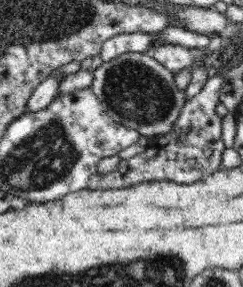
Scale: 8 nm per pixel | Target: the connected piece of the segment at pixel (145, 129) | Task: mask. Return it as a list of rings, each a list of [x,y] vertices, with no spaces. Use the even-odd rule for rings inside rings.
[[[131,52],[117,55],[105,61],[94,72],[92,91],[101,105],[115,122],[137,130],[141,136],[149,137],[166,134],[173,129],[187,101],[187,91],[180,91],[175,83],[174,74],[165,69],[156,59],[145,52]]]

